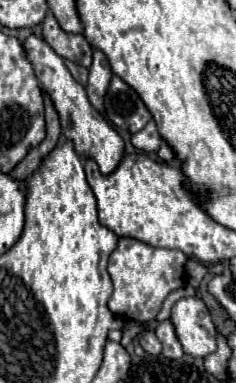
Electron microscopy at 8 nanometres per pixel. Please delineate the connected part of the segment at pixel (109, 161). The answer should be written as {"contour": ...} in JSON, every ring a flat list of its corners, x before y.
{"contour":[[30,34,24,40,24,56,28,58,28,62,32,62,32,68,36,72,38,82,44,86,44,90,48,92,48,96,52,98,52,104,60,116,60,124,62,124,62,134,74,144,74,150,78,156,92,156,102,174,110,174,118,162,122,160,124,154,124,140,118,136,118,132,102,118,102,114,90,104,84,86,80,86,70,70,66,68,66,62,36,34]]}

